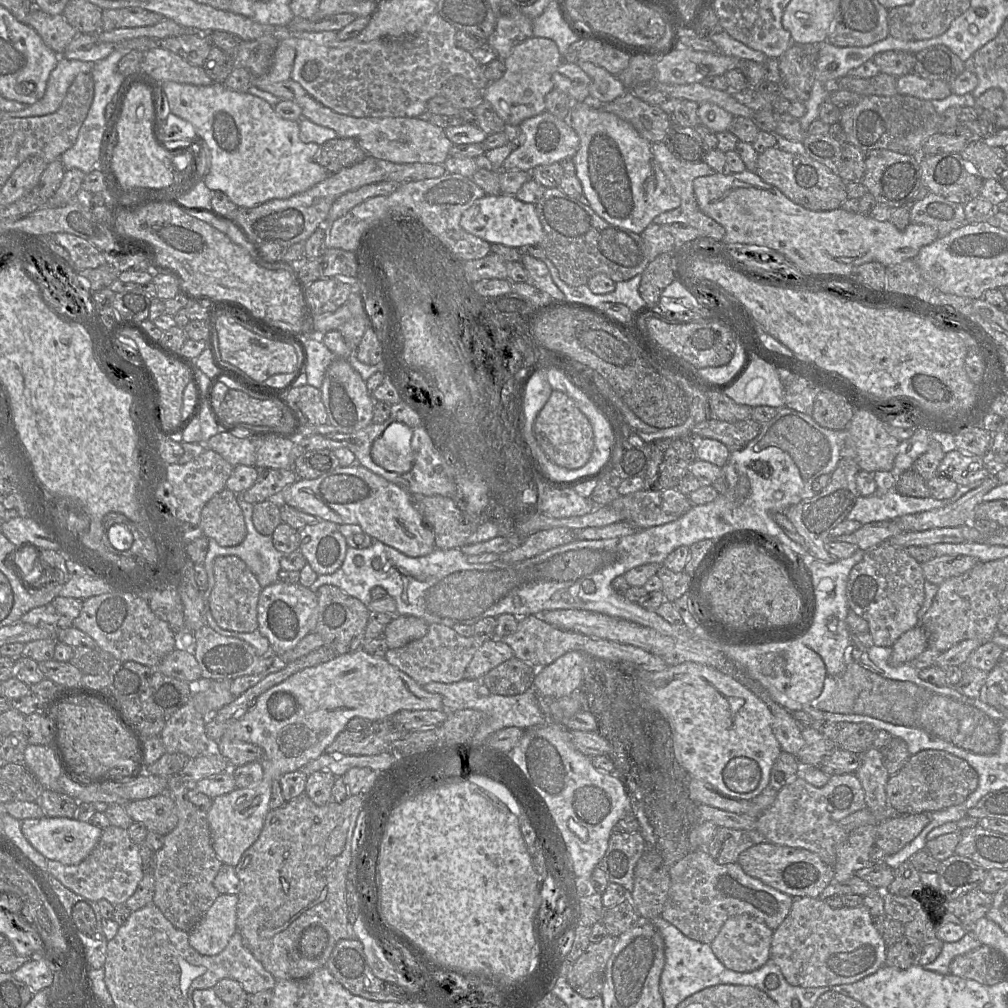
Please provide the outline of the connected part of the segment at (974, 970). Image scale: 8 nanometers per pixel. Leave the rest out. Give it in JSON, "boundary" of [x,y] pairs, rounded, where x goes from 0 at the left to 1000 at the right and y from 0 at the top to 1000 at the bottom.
{"boundary":[[[972,938],[948,948],[942,955],[941,964],[975,977],[987,977],[999,970],[999,955],[991,943],[982,938]]]}

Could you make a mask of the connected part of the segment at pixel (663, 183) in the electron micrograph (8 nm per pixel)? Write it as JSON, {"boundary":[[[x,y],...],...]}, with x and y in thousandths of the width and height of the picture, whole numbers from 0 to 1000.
{"boundary":[[[587,101],[570,102],[564,115],[564,123],[574,136],[574,148],[567,156],[570,173],[576,181],[578,194],[588,209],[601,220],[636,232],[654,212],[675,203],[675,196],[652,162],[644,140],[639,138],[623,121],[598,110],[596,104]]]}

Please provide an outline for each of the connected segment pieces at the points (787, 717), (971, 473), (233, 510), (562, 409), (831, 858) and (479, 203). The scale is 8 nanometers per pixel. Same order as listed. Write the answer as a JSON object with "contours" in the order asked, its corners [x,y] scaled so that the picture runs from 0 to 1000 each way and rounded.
{"contours":[[[[767,697],[763,702],[767,710],[767,727],[775,744],[790,750],[799,738],[795,722],[783,704],[771,697]]],[[[951,446],[941,447],[931,462],[931,472],[937,472],[951,482],[960,482],[977,475],[981,470],[977,463],[979,453],[959,451]]],[[[226,484],[212,491],[201,503],[198,513],[201,531],[222,543],[234,542],[244,533],[244,519],[236,491]]],[[[549,387],[530,419],[530,433],[542,452],[562,465],[578,463],[585,455],[589,431],[583,415],[561,390]]],[[[848,767],[825,769],[815,781],[809,781],[791,769],[772,785],[767,798],[752,810],[750,823],[761,835],[803,843],[827,859],[830,841],[842,826],[832,819],[832,814],[857,802],[857,784]]],[[[481,193],[471,199],[456,217],[457,225],[464,231],[488,242],[498,242],[513,247],[522,247],[535,242],[539,227],[531,202],[518,200],[509,193]]]]}

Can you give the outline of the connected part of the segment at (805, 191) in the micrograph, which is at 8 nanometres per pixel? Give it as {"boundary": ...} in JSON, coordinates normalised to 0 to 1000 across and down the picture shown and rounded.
{"boundary":[[[770,145],[761,147],[752,153],[749,171],[757,180],[773,188],[785,199],[804,208],[826,208],[841,197],[839,181],[830,171],[801,153],[790,154]]]}

